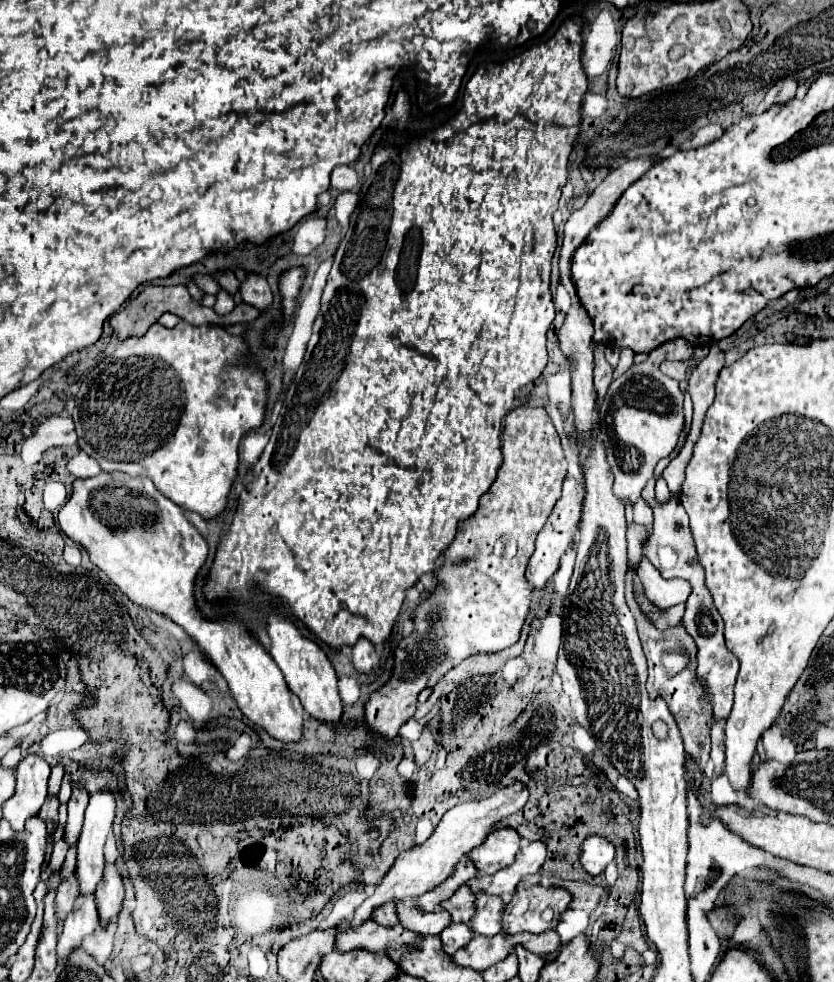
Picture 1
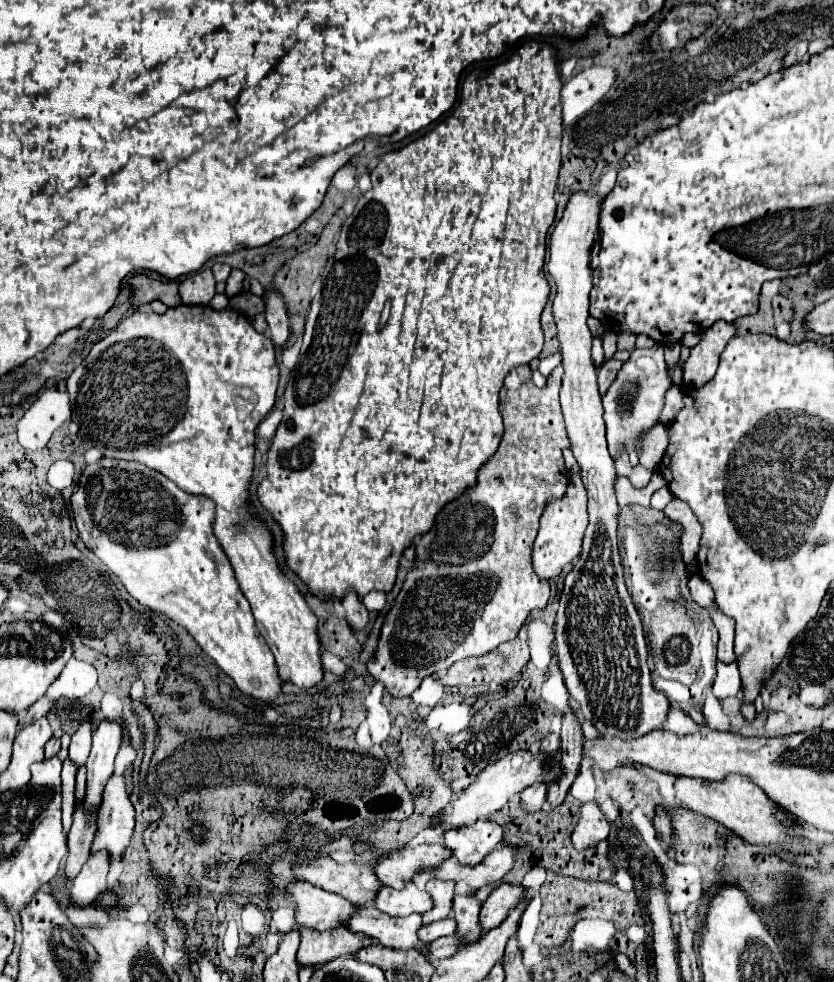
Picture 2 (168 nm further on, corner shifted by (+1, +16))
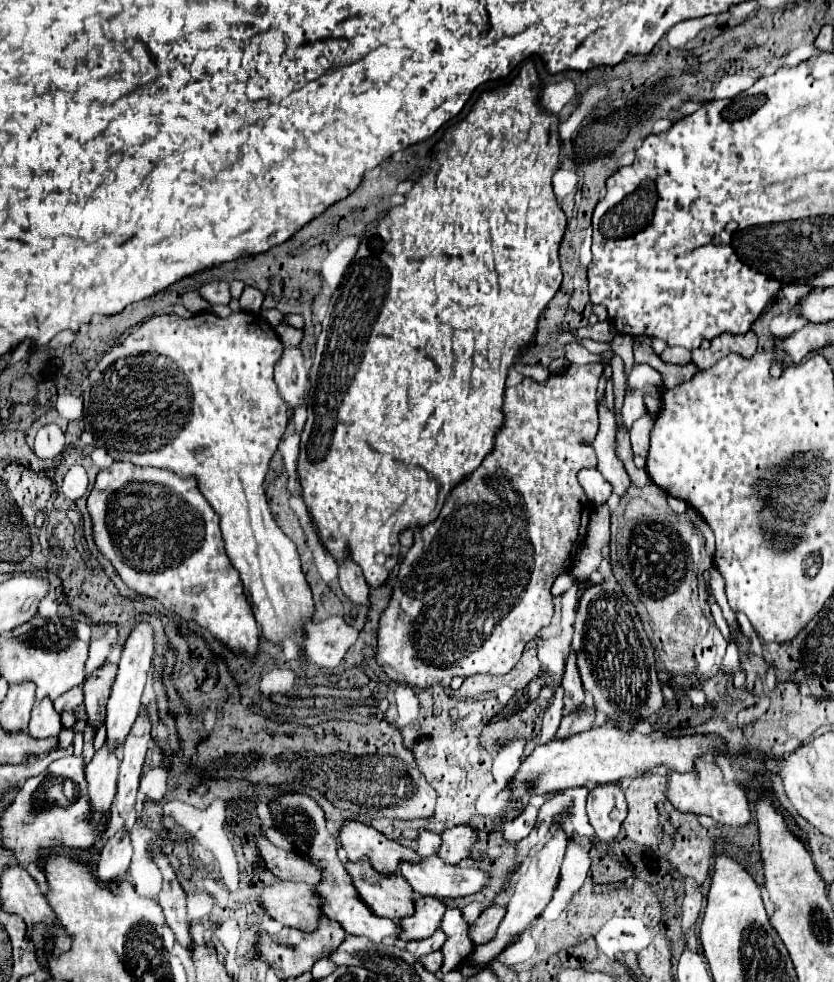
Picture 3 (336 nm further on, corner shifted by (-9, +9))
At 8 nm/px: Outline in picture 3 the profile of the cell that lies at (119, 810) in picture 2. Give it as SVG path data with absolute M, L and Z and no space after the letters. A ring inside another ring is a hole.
M143 707L139 713L139 719L135 719L135 723L123 743L123 749L121 749L121 767L119 767L115 809L125 819L127 827L133 827L137 821L135 797L137 797L141 767L145 761L149 741L151 741L151 723L147 717L147 709Z

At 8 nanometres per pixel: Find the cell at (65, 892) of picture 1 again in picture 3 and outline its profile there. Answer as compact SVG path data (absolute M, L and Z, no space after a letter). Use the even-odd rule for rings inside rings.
M107 745L95 751L91 763L87 763L87 781L89 781L89 799L93 807L93 815L103 817L105 811L111 811L115 787L117 787L119 759L115 751Z

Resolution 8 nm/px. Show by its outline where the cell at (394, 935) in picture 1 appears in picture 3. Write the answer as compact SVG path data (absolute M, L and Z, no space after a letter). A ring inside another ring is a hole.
M287 881L267 885L259 897L259 905L271 919L303 931L315 931L323 915L319 903L321 899L315 899L311 885Z

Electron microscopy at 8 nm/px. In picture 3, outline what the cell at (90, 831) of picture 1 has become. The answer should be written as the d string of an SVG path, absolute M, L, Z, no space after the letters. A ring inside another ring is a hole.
M137 623L133 631L129 633L125 645L123 645L123 655L119 661L119 671L115 677L115 683L111 687L111 697L107 703L107 745L113 749L119 749L131 731L131 725L137 719L139 707L141 707L141 695L143 687L147 683L147 673L151 667L151 657L153 657L153 629L149 623Z

